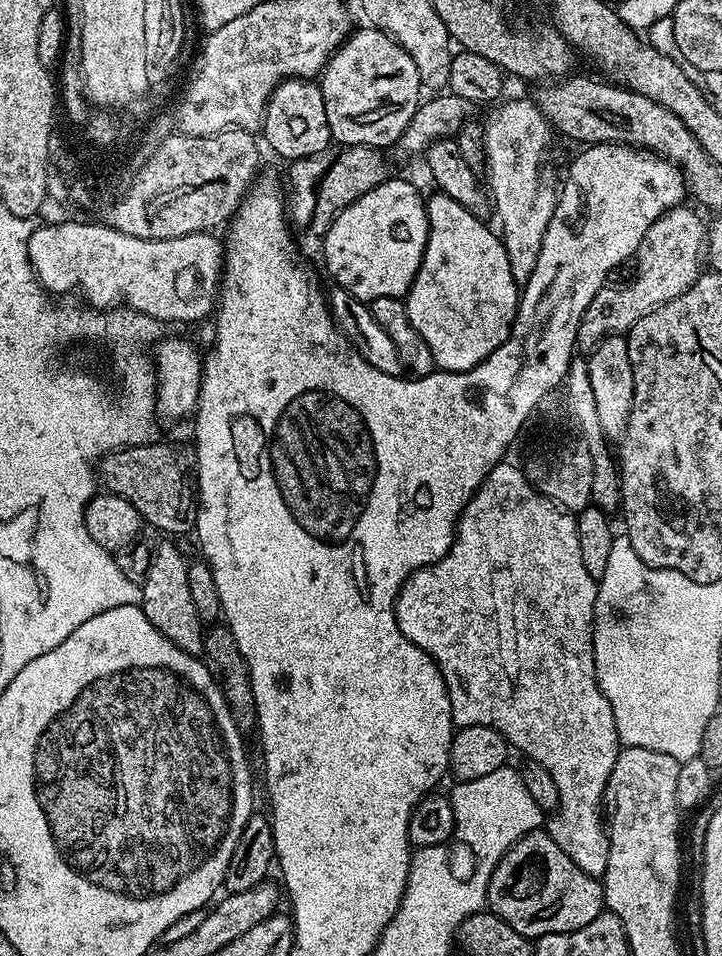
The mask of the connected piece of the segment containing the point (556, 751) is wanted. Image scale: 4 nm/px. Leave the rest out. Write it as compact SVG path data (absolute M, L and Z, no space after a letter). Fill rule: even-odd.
M502 462L490 470L490 474L482 482L482 486L470 498L464 513L456 523L456 536L452 540L450 550L437 564L425 564L417 567L412 575L400 586L396 595L396 621L398 630L410 642L414 642L426 655L435 660L440 668L442 678L446 682L446 690L450 698L452 722L457 729L470 726L490 726L498 730L508 739L513 749L521 748L528 755L529 761L540 764L554 778L554 786L558 786L560 807L546 824L546 831L554 842L586 874L597 878L603 877L608 868L608 829L606 816L600 813L600 804L605 803L608 790L610 770L614 770L616 754L622 744L622 733L616 729L616 719L612 713L610 702L604 697L600 683L596 680L594 666L594 642L592 631L596 625L596 585L598 581L590 578L586 566L582 562L582 550L578 546L578 530L576 517L571 511L561 510L557 505L547 501L543 493L533 487L533 483L523 471L509 462Z

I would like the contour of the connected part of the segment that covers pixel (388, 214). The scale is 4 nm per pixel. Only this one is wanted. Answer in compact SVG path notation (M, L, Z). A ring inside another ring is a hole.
M389 178L384 180L378 186L374 186L374 190L370 190L366 194L362 194L362 198L358 198L350 206L346 206L346 210L342 210L338 214L338 218L334 218L334 222L330 226L328 233L324 235L322 245L322 253L324 252L324 264L328 267L328 272L333 276L335 287L345 288L354 298L371 302L374 298L390 298L391 296L407 297L410 286L414 282L414 278L420 269L420 263L424 257L426 250L426 242L428 241L428 206L425 197L420 197L420 192L408 180L395 180Z

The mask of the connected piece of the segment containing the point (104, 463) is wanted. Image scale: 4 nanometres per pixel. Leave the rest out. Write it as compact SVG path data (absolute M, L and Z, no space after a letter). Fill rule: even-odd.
M136 444L133 448L117 448L115 452L107 452L98 461L98 480L107 491L126 498L134 510L138 510L141 521L145 525L153 524L160 532L188 532L196 527L196 510L198 497L194 483L194 456L191 451L179 448L176 444Z

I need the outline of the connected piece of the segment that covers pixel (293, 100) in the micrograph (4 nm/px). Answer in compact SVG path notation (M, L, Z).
M286 80L274 89L264 111L263 132L263 143L268 143L284 162L319 156L327 150L333 138L326 122L326 102L322 102L319 83L312 80Z

